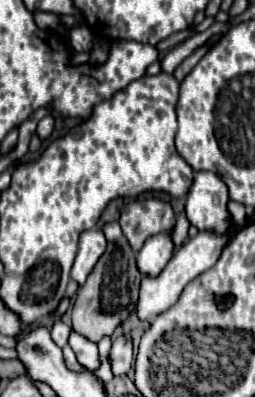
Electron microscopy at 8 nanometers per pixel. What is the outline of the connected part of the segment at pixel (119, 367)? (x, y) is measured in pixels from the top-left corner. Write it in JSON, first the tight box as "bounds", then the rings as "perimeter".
{"bounds":[109,334,133,376],"perimeter":[[[127,334],[113,342],[109,358],[111,358],[111,372],[113,372],[113,376],[121,376],[121,374],[127,374],[131,370],[133,350],[131,350],[131,340],[129,340]]]}

